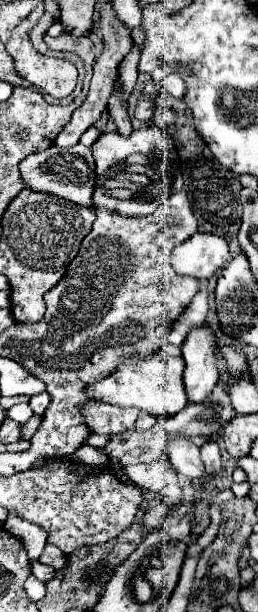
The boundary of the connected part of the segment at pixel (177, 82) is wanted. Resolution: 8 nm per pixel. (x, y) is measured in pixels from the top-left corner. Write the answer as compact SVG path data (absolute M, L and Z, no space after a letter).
M172 73L161 81L162 90L170 93L173 97L182 99L186 94L186 85L181 76Z

